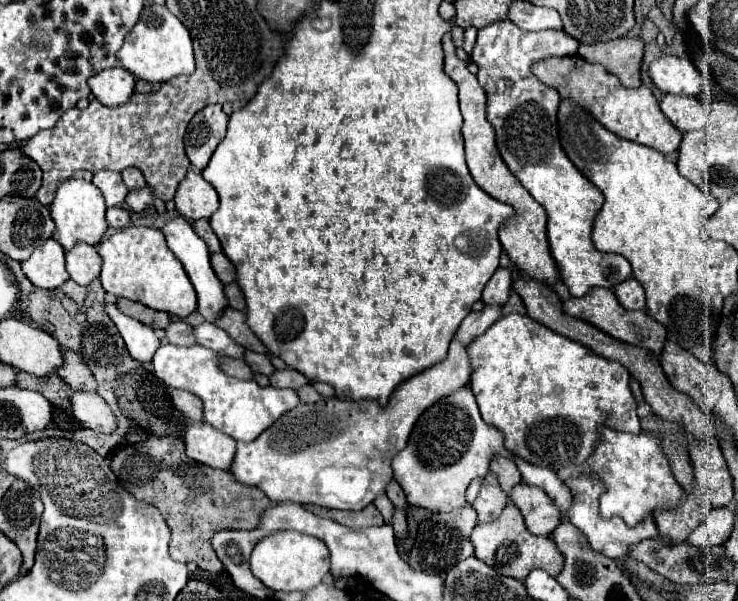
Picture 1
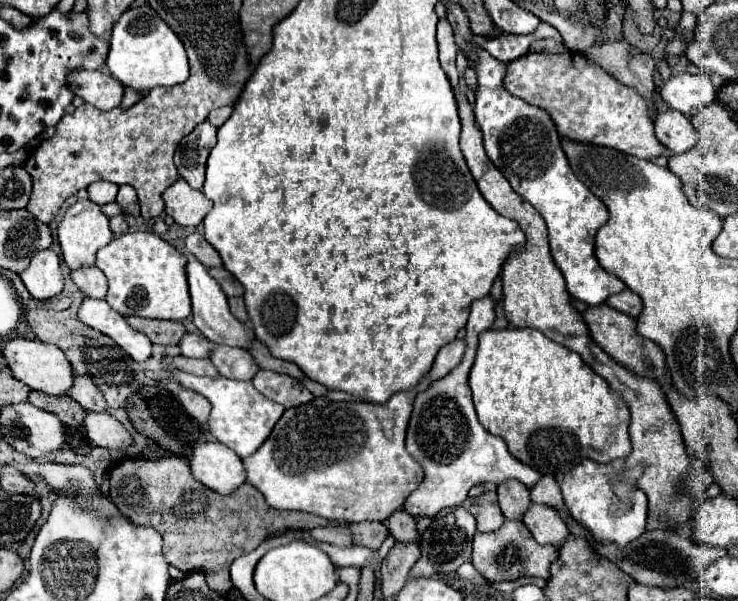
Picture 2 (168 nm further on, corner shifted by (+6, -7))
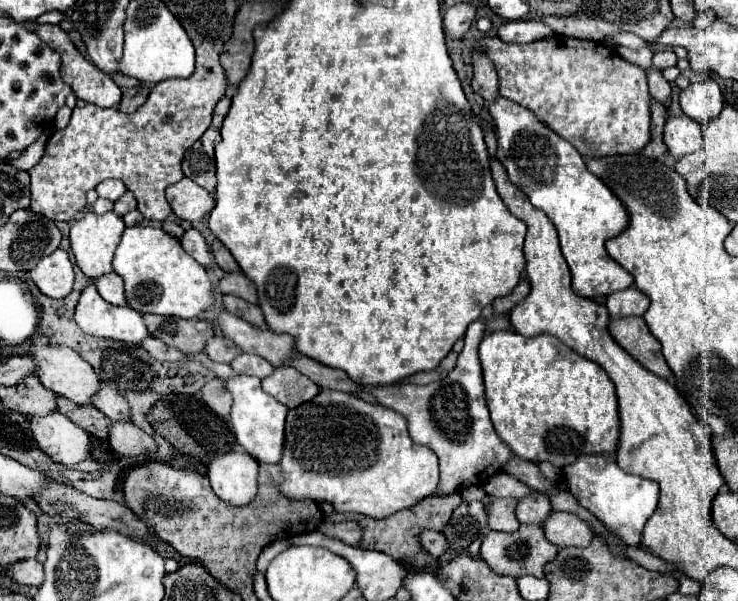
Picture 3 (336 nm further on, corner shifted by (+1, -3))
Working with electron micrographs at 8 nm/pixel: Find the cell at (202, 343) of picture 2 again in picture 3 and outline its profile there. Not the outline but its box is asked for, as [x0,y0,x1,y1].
[205,335,243,363]

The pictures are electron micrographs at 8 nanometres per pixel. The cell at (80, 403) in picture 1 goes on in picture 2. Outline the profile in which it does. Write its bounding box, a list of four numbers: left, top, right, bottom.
[82,411,132,449]

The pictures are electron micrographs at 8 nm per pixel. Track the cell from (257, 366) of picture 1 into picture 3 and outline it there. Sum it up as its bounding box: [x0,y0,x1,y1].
[263,367,319,409]

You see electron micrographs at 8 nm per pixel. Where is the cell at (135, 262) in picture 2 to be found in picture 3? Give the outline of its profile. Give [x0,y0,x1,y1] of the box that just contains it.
[113,227,215,319]

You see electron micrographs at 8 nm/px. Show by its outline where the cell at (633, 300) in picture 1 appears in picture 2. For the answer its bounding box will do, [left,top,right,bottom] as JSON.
[606,289,642,317]

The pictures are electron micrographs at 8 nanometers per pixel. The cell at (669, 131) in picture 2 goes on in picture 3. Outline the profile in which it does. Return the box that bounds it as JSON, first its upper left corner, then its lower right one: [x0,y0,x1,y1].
[663,117,703,159]

